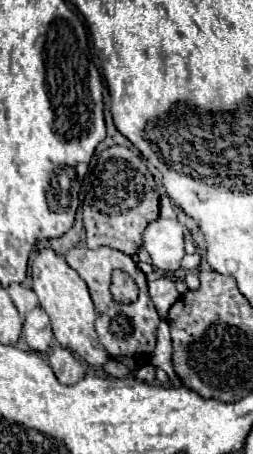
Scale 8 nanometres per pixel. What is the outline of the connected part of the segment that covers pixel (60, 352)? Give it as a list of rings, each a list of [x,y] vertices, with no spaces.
[[[56,346],[52,348],[50,356],[48,356],[48,362],[50,362],[50,368],[54,370],[56,378],[62,382],[62,384],[76,384],[78,380],[82,380],[84,376],[84,366],[82,362],[66,348],[62,346]]]

